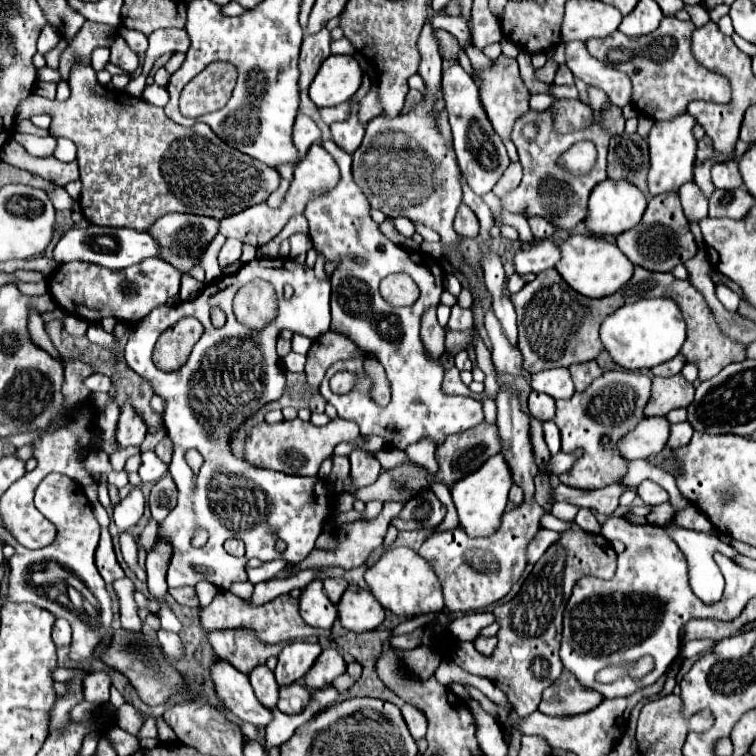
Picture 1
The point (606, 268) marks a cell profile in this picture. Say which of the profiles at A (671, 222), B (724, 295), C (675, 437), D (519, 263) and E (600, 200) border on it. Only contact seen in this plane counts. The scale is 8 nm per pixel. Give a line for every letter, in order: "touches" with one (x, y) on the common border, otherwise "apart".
A: touches (624, 254)
B: apart
C: apart
D: touches (560, 255)
E: touches (598, 234)

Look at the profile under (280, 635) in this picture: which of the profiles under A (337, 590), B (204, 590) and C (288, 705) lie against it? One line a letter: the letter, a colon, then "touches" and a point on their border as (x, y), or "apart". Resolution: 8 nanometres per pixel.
A: apart
B: touches (211, 600)
C: apart

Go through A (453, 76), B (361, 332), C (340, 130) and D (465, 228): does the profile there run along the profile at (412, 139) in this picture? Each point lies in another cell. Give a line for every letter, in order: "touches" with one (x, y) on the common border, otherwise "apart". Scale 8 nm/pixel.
A: touches (457, 163)
B: touches (357, 184)
C: touches (362, 139)
D: touches (453, 222)

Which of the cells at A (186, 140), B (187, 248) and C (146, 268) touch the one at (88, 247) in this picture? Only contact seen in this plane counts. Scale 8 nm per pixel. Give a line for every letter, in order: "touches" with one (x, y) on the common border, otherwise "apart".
A: touches (119, 226)
B: touches (156, 242)
C: touches (107, 266)

